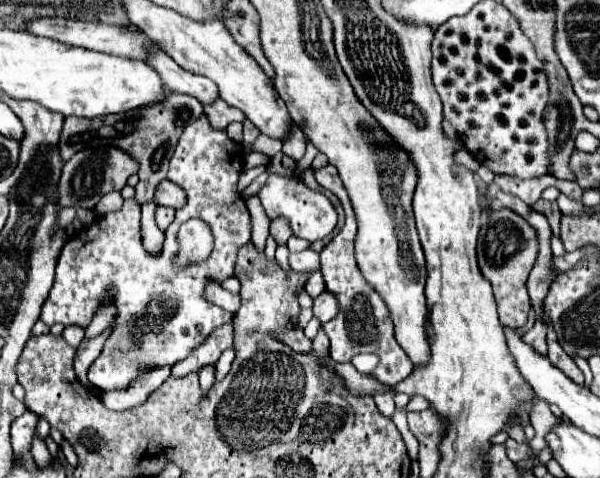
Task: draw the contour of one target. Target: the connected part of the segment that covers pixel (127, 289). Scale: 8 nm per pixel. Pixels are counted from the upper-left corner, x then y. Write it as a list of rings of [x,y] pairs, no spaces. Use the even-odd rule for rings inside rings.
[[[202,113],[200,119],[196,119],[192,125],[188,125],[178,141],[178,147],[174,150],[174,157],[170,159],[167,179],[180,185],[186,195],[188,203],[178,209],[175,214],[174,223],[166,229],[166,239],[160,255],[152,255],[144,249],[142,245],[142,235],[140,235],[140,205],[136,199],[126,199],[122,209],[114,213],[106,213],[102,217],[96,217],[92,225],[76,233],[74,237],[68,239],[68,243],[62,249],[60,263],[56,267],[56,279],[50,289],[50,295],[42,307],[40,319],[50,327],[54,323],[62,323],[64,327],[68,325],[78,325],[78,327],[88,327],[92,317],[98,313],[106,289],[112,291],[112,305],[116,307],[116,325],[112,333],[108,335],[102,353],[98,359],[92,363],[88,369],[88,381],[96,385],[100,391],[116,391],[116,389],[126,389],[130,387],[140,375],[144,375],[148,369],[154,367],[172,367],[178,361],[184,361],[192,349],[200,347],[208,333],[212,333],[216,327],[230,323],[232,313],[224,311],[222,307],[216,307],[210,303],[204,295],[208,281],[222,283],[224,279],[232,277],[234,273],[234,253],[238,251],[240,245],[250,241],[252,235],[252,217],[246,209],[246,203],[242,201],[240,193],[236,191],[236,183],[240,177],[242,169],[242,147],[232,141],[226,133],[226,129],[214,129]],[[192,217],[198,217],[206,221],[214,233],[216,245],[212,255],[204,263],[194,263],[182,269],[172,267],[172,259],[178,251],[176,245],[176,233],[180,225]]]

